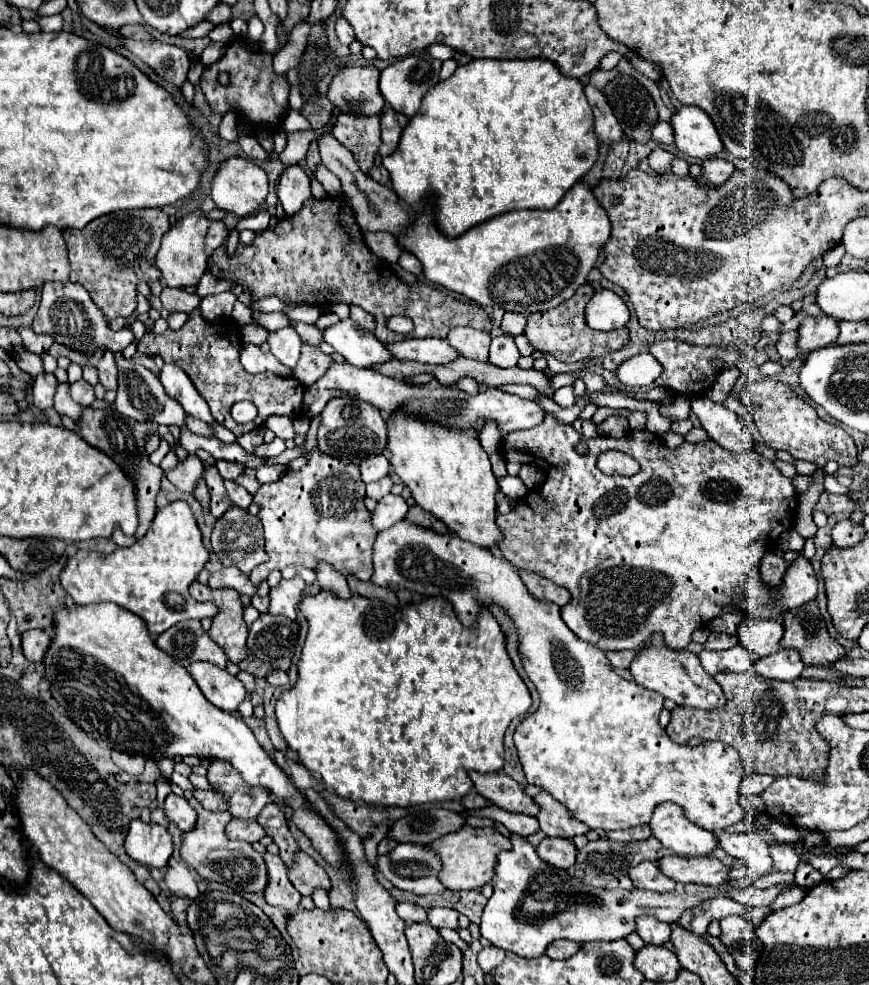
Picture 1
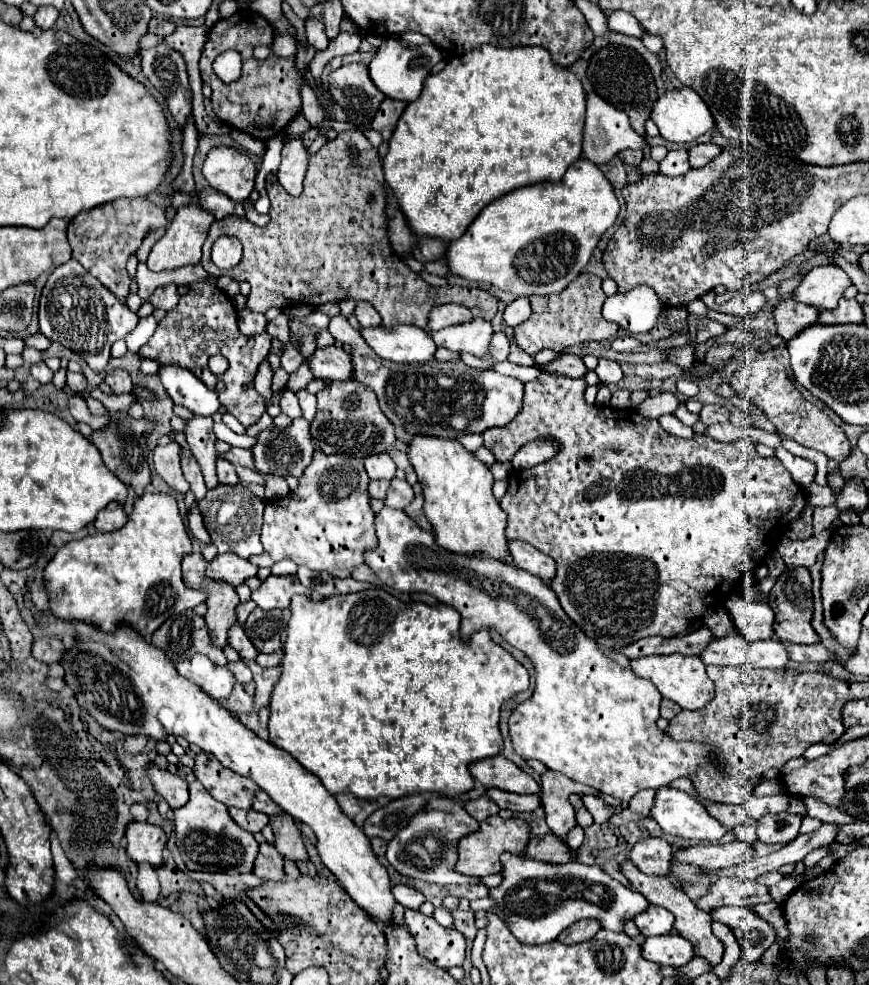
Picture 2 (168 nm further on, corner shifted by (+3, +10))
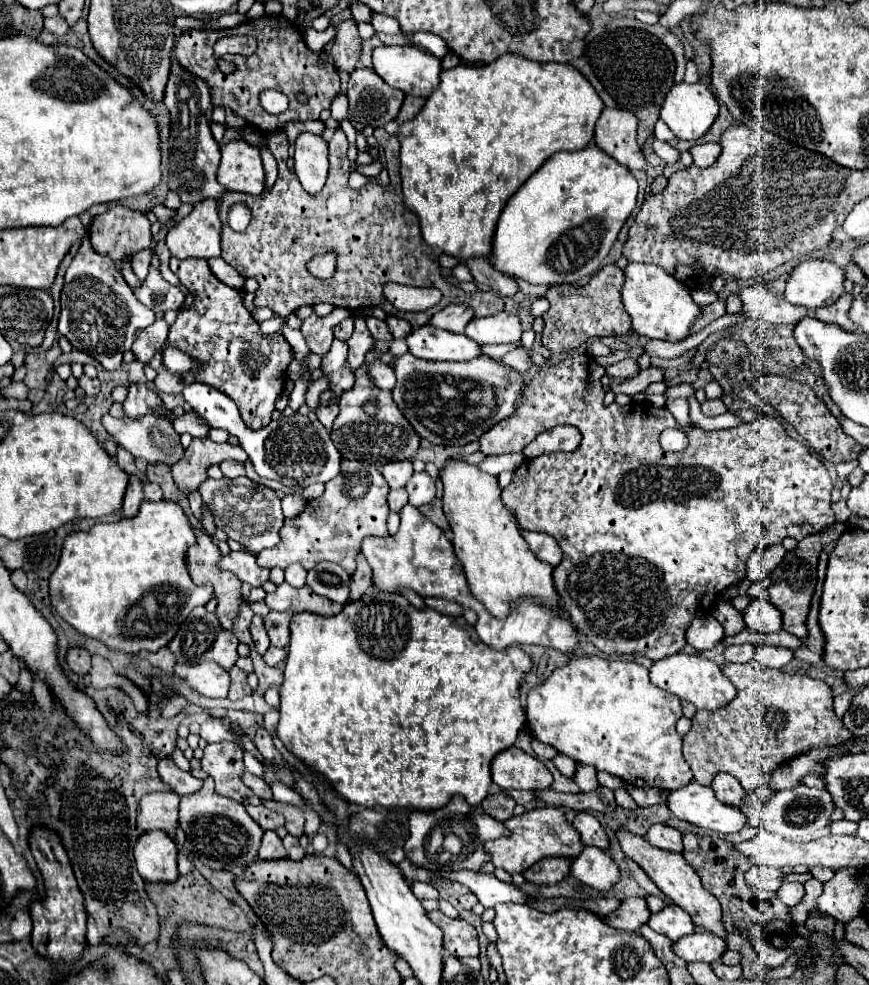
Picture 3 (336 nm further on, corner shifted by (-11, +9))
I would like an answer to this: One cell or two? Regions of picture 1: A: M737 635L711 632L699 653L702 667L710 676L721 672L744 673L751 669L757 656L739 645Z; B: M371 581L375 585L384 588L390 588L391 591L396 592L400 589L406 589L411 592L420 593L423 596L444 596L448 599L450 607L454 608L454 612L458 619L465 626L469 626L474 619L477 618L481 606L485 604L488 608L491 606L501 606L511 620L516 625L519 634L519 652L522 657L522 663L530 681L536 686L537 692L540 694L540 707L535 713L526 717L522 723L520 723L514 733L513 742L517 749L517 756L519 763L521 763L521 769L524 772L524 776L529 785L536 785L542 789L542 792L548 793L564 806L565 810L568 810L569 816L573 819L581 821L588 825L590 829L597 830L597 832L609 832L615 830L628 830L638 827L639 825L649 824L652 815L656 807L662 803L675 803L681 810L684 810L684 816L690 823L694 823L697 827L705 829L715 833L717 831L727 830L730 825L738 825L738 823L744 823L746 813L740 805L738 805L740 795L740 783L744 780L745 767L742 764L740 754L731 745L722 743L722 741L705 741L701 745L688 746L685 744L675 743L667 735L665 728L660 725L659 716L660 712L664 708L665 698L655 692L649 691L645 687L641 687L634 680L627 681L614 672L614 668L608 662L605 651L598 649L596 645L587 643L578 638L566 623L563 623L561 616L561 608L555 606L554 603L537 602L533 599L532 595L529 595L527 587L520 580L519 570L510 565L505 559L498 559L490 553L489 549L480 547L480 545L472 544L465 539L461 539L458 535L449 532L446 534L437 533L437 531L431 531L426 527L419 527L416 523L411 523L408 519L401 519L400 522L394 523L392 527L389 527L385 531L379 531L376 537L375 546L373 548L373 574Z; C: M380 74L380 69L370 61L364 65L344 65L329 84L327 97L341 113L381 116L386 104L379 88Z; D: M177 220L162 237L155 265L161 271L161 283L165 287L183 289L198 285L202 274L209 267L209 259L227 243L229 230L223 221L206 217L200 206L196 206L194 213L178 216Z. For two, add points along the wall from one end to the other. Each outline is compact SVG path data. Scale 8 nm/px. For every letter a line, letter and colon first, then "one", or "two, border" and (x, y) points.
A: two, border (737, 644), (723, 650), (705, 649)
B: one
C: one
D: one

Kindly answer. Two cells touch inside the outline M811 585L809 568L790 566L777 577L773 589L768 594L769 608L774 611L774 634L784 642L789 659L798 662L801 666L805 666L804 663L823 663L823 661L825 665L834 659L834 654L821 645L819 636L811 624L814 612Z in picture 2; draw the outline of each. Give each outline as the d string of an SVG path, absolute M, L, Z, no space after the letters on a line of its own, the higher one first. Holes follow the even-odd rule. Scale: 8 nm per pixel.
M790 566L777 577L773 589L768 594L769 608L774 611L774 634L781 642L814 645L820 643L819 636L812 627L814 612L809 568Z
M784 642L787 654L791 661L798 662L801 666L804 663L823 663L828 664L834 659L834 654L830 653L825 646L820 643L805 645L799 643Z

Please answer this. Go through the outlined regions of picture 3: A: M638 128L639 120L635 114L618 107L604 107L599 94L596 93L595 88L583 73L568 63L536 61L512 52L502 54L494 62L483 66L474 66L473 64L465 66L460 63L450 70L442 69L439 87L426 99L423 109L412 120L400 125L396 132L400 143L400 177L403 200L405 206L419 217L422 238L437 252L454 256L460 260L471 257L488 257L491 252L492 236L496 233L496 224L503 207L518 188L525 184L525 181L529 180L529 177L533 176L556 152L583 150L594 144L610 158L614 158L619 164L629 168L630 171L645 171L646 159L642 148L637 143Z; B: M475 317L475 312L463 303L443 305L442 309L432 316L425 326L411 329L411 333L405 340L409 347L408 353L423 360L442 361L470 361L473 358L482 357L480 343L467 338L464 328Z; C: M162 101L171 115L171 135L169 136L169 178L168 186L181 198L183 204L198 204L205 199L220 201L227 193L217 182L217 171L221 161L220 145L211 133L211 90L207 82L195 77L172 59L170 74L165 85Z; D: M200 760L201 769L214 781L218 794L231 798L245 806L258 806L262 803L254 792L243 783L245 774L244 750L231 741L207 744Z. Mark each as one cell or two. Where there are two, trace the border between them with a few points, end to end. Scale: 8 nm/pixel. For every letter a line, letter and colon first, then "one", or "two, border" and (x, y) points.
A: two, border (604, 107), (598, 115), (593, 128), (593, 143)
B: two, border (428, 323), (436, 328), (463, 333)
C: one
D: one

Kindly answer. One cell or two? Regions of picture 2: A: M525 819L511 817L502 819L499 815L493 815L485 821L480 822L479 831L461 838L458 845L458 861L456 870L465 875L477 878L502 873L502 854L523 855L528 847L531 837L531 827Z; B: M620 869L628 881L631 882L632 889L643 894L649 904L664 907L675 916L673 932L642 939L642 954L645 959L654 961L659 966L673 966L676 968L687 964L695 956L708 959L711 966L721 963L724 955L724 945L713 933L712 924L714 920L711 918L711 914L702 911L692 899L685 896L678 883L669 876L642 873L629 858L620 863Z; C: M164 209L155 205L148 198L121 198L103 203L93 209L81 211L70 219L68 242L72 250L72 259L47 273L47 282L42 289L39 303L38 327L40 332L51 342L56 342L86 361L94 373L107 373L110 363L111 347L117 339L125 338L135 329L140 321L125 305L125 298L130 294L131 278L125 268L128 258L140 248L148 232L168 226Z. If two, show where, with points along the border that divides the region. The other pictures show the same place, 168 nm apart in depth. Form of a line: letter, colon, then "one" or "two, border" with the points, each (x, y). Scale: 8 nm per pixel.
A: one
B: two, border (674, 931), (684, 936), (692, 944), (696, 955)
C: two, border (72, 259), (75, 259), (123, 301)

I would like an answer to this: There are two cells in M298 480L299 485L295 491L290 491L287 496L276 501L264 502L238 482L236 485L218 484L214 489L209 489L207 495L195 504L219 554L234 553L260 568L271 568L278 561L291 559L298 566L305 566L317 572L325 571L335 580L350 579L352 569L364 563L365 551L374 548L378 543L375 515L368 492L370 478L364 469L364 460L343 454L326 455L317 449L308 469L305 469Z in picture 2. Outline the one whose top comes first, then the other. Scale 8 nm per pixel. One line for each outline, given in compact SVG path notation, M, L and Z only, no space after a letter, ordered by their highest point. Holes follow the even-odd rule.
M316 450L308 469L299 479L295 491L276 501L265 502L264 521L260 532L264 552L252 556L249 562L261 567L272 567L278 561L291 559L298 566L305 566L317 572L325 571L335 580L350 579L352 569L364 563L364 553L377 543L374 525L374 511L371 509L368 486L370 478L364 469L364 460L346 457L343 454L326 455Z
M241 482L236 485L218 484L214 489L209 489L207 495L195 504L219 554L234 553L249 560L264 552L260 532L264 521L265 502L251 490L245 489Z

